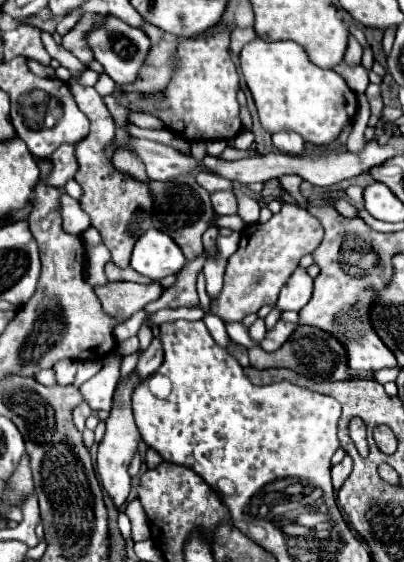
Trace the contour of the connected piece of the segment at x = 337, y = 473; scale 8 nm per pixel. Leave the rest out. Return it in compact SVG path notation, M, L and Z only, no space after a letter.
M345 455L345 457L343 457L343 461L331 469L335 491L339 491L339 489L341 489L343 481L345 481L345 479L349 477L349 473L351 473L351 467L353 467L353 461L349 459L349 455Z

